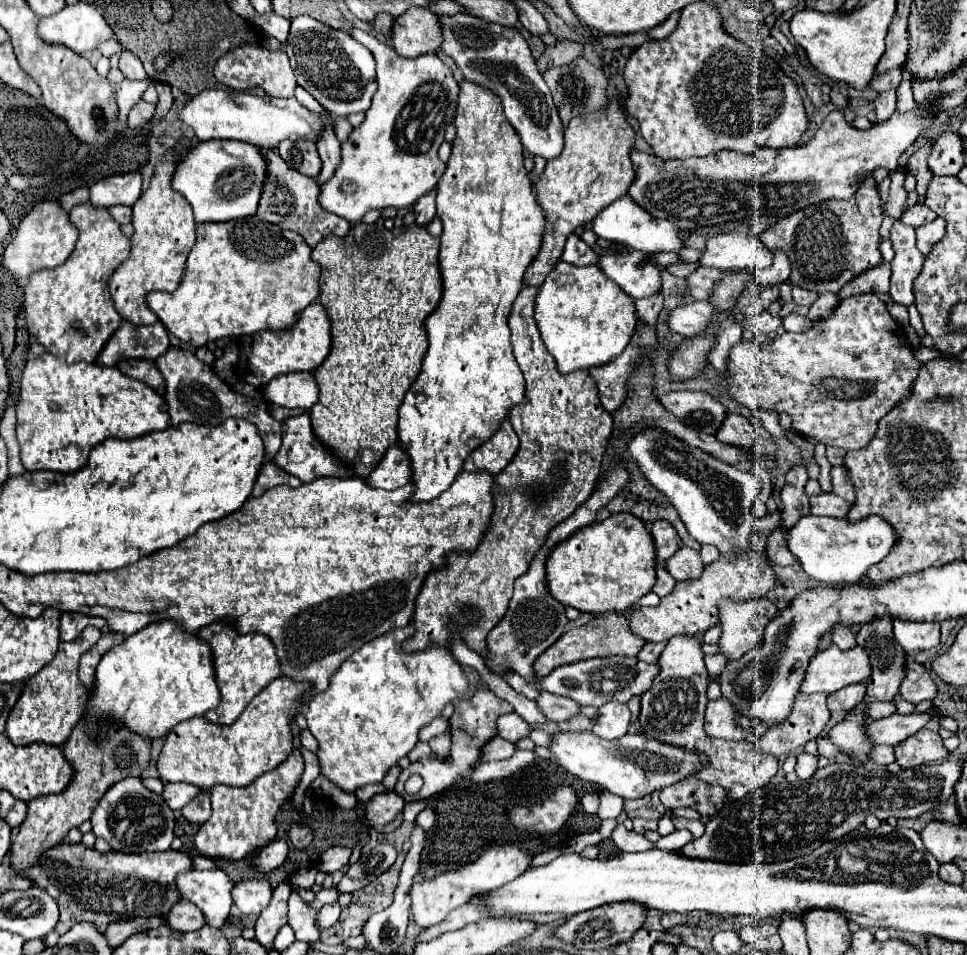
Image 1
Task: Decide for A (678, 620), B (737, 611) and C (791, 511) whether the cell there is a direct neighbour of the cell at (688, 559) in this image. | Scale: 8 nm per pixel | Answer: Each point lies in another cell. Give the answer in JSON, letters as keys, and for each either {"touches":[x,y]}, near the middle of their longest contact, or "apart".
{"A":{"touches":[692,579]},"B":"apart","C":"apart"}

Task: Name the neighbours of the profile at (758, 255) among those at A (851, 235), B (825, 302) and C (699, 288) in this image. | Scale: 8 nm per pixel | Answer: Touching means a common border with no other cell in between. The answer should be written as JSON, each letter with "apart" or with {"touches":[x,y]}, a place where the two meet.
{"A":{"touches":[765,245]},"B":"apart","C":{"touches":[712,267]}}

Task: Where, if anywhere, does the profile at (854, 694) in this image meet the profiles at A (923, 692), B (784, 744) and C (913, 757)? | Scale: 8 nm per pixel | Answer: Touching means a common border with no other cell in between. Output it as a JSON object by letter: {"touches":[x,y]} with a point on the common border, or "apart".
{"A":"apart","B":{"touches":[827,706]},"C":"apart"}

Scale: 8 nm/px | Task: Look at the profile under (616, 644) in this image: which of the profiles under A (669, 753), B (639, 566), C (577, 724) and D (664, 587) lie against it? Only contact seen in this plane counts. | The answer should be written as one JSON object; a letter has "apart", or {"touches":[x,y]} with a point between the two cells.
{"A":"apart","B":{"touches":[608,611]},"C":"apart","D":"apart"}

